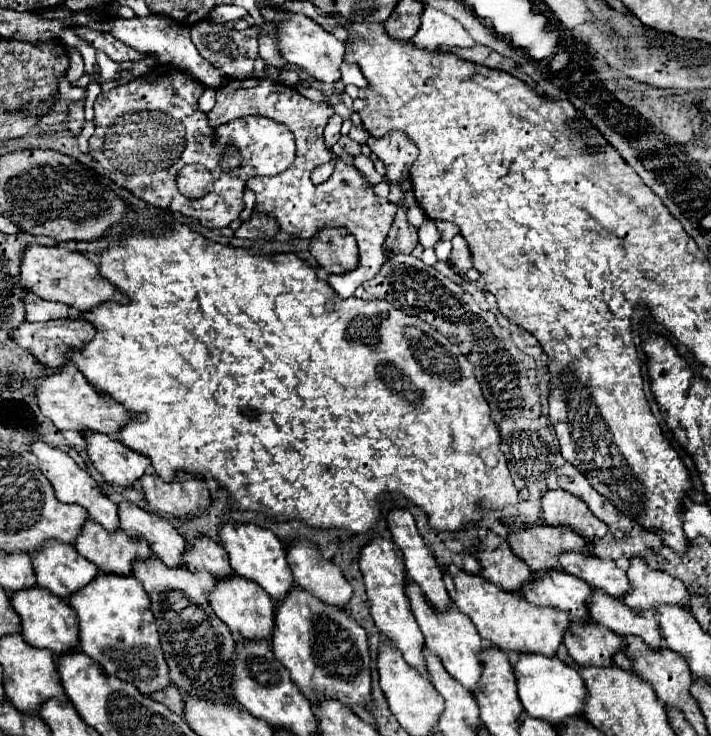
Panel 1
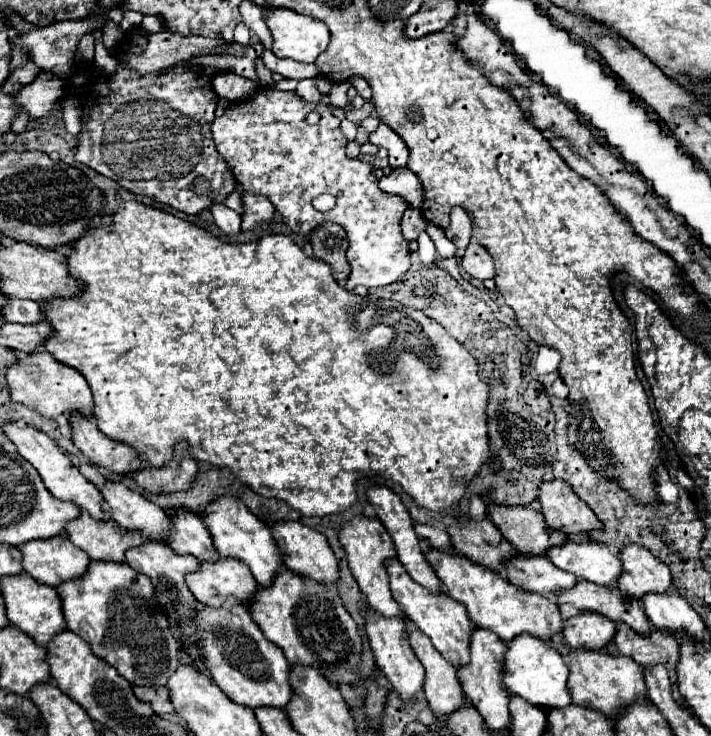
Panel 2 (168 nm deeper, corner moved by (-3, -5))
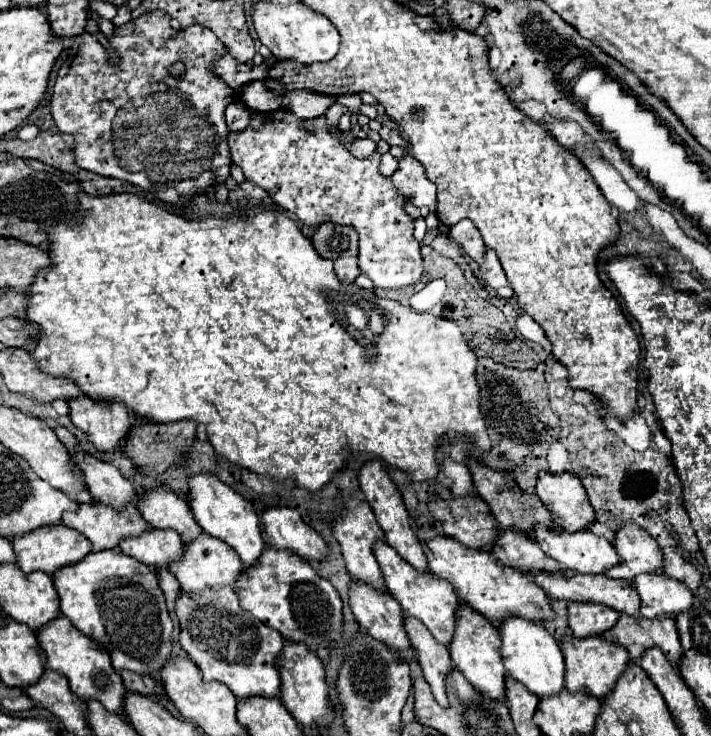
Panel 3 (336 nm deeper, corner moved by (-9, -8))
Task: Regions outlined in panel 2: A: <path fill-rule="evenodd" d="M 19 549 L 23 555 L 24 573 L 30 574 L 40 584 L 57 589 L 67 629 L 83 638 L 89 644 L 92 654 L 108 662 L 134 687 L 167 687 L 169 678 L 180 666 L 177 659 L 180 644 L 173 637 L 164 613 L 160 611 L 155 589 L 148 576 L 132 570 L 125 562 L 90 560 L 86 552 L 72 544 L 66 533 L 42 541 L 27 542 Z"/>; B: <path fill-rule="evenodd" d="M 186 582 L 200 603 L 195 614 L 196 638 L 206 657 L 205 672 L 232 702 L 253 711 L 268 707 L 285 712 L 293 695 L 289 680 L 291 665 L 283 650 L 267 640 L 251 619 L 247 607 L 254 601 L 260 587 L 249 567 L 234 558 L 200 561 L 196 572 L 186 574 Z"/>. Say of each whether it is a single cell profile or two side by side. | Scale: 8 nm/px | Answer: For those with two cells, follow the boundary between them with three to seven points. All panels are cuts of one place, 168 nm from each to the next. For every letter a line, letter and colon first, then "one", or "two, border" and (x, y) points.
A: two, border (91, 560), (81, 577), (64, 581), (56, 588)
B: two, border (200, 605), (206, 604), (219, 607), (229, 597), (232, 597), (246, 607)

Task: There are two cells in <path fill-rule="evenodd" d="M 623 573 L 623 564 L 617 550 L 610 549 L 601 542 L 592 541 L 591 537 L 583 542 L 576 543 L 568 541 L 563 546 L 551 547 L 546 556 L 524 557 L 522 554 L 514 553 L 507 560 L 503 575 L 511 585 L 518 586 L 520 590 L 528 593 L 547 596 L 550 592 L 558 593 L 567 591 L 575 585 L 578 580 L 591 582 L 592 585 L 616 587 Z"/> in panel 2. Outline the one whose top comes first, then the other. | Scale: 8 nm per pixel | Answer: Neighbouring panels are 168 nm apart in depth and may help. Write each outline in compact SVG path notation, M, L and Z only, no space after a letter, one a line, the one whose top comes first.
M591 537L578 544L568 541L563 546L551 547L547 557L560 570L592 585L616 587L623 573L619 552L592 541Z
M516 552L507 560L503 575L511 585L518 586L520 590L542 596L547 596L550 592L558 595L575 587L578 582L574 574L557 568L547 555L524 557Z

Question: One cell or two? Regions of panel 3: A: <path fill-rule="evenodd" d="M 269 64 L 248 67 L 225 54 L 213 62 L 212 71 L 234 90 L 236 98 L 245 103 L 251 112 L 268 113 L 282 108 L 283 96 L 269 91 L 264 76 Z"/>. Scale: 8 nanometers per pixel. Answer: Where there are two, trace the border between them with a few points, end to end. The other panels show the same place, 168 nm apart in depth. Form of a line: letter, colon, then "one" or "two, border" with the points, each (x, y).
A: two, border (262, 79), (255, 79), (247, 83), (237, 95)

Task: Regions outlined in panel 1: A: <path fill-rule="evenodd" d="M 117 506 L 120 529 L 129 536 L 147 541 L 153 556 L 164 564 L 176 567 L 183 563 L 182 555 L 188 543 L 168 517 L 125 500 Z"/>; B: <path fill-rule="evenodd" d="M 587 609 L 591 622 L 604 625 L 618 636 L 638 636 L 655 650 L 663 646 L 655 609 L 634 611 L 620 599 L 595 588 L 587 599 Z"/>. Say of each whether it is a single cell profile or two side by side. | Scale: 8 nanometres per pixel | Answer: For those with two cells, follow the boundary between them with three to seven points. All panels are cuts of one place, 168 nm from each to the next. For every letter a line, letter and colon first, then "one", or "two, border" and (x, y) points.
A: one
B: one

